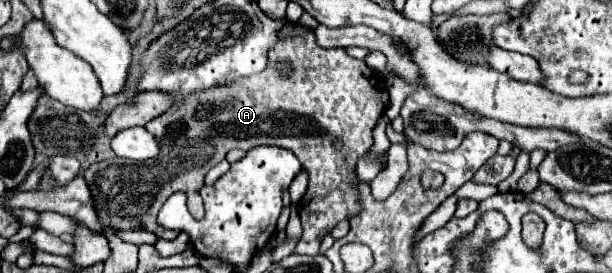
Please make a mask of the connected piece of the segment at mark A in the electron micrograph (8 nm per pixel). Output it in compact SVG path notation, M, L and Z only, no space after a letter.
M290 24L290 30L282 34L282 42L268 52L272 62L292 62L294 72L288 80L280 80L278 72L268 68L250 78L236 78L230 86L194 94L182 106L174 106L152 120L146 128L162 144L158 158L146 162L112 158L84 170L100 222L116 230L144 228L158 238L174 240L178 232L156 222L158 210L168 196L182 190L187 195L190 213L197 220L202 219L205 211L198 190L204 184L206 172L234 148L252 150L254 146L268 144L296 154L310 174L308 190L300 200L302 236L294 252L316 256L320 248L324 254L334 244L330 230L340 220L361 210L356 190L356 160L370 150L370 132L390 104L382 76L366 68L362 60L350 58L343 49L322 48L316 44L312 28Z

